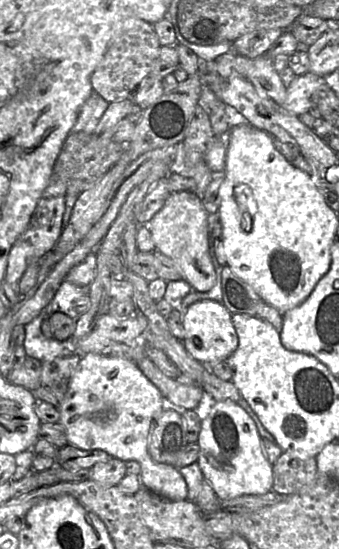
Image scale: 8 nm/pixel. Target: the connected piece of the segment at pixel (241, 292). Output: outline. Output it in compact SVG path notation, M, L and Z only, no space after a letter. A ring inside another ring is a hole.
M222 267L222 303L231 314L256 316L260 302L264 302L254 289L235 275L230 267Z

